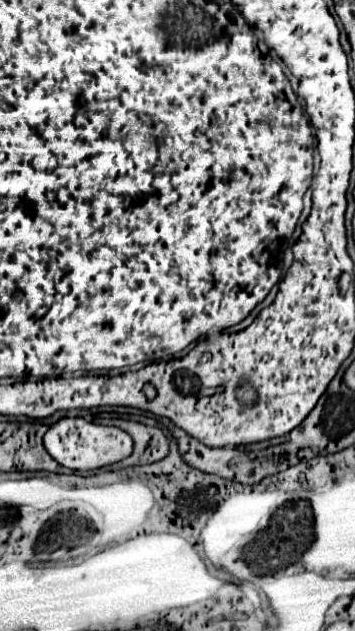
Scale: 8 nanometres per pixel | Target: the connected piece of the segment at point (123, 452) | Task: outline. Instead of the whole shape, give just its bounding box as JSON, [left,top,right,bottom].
[44,417,132,471]

